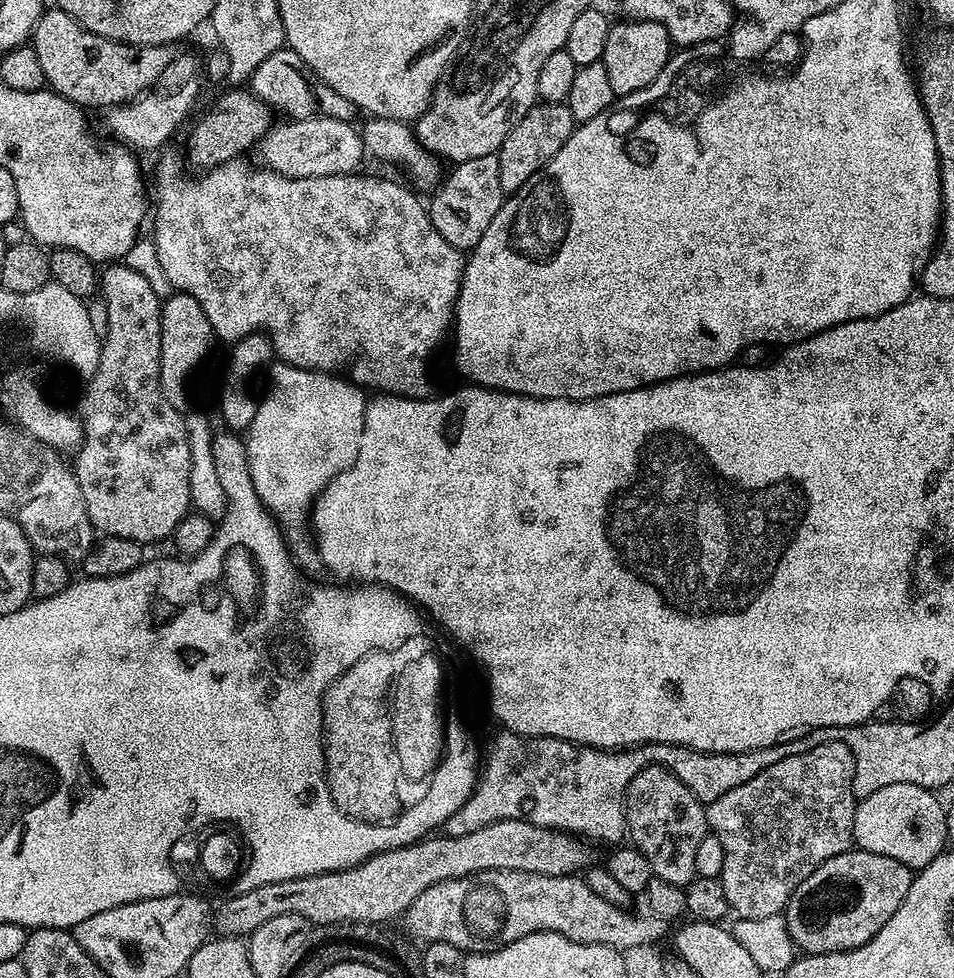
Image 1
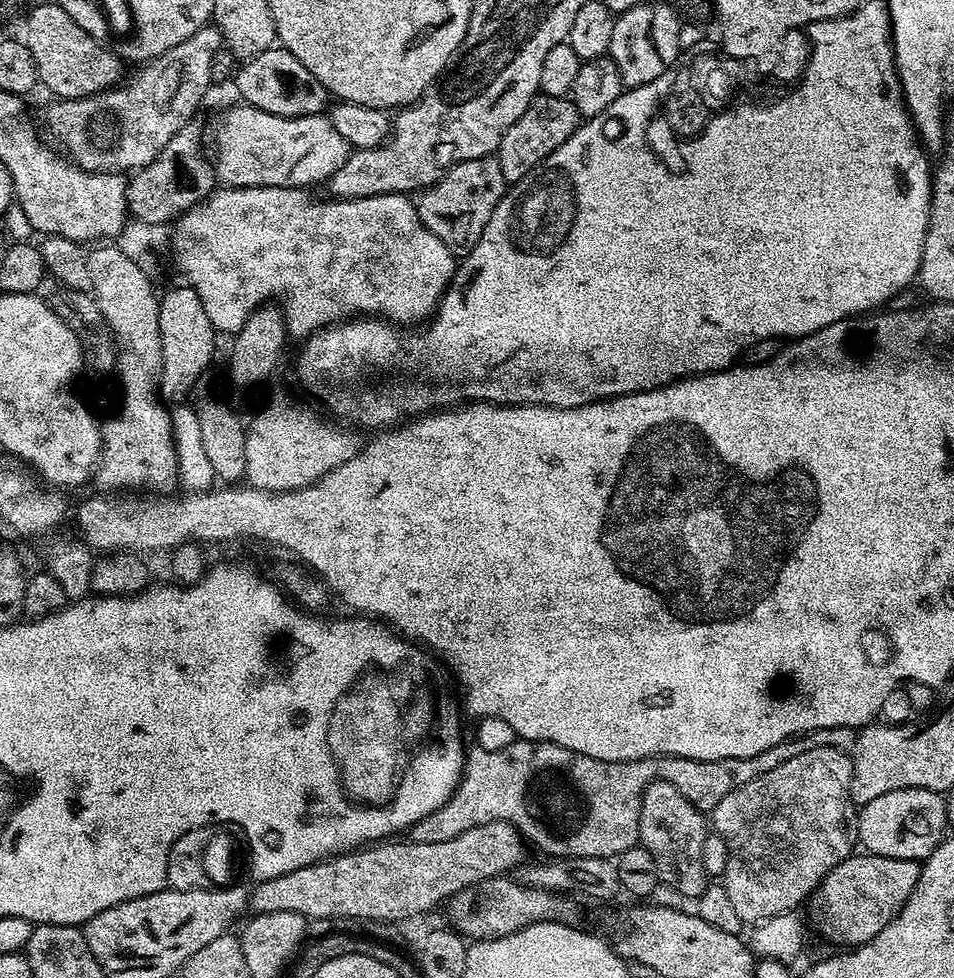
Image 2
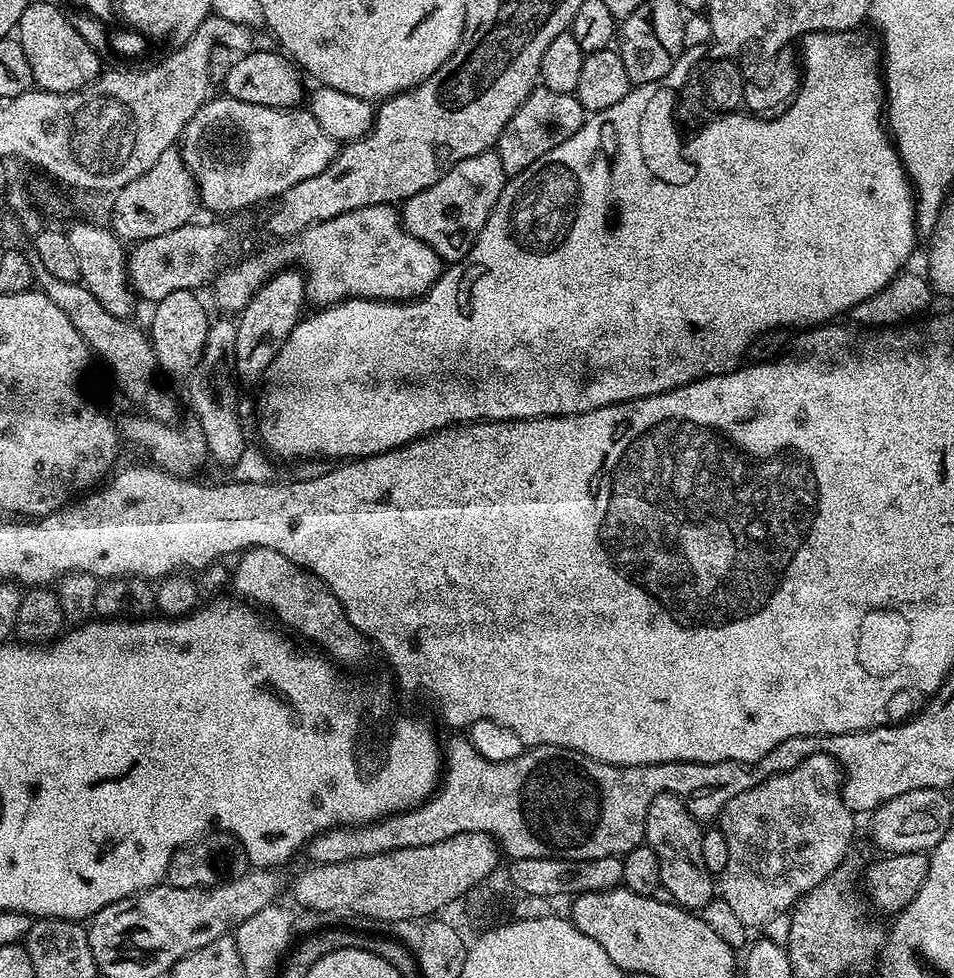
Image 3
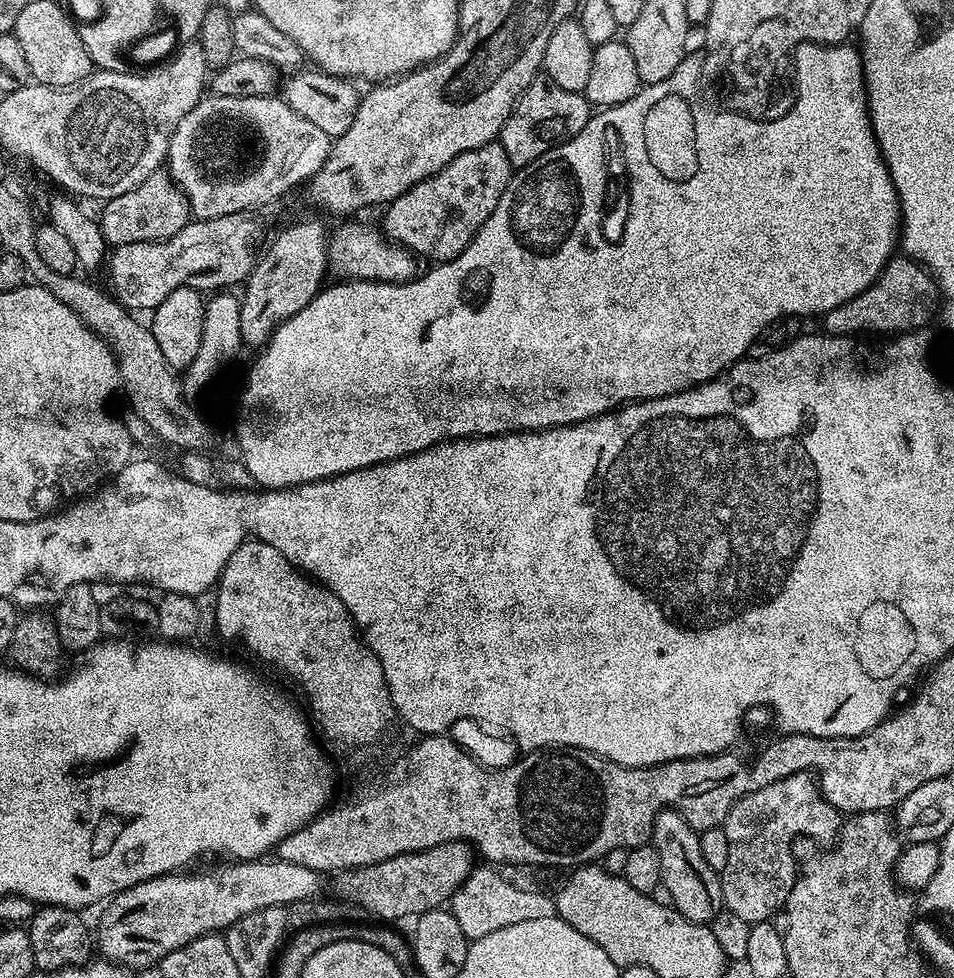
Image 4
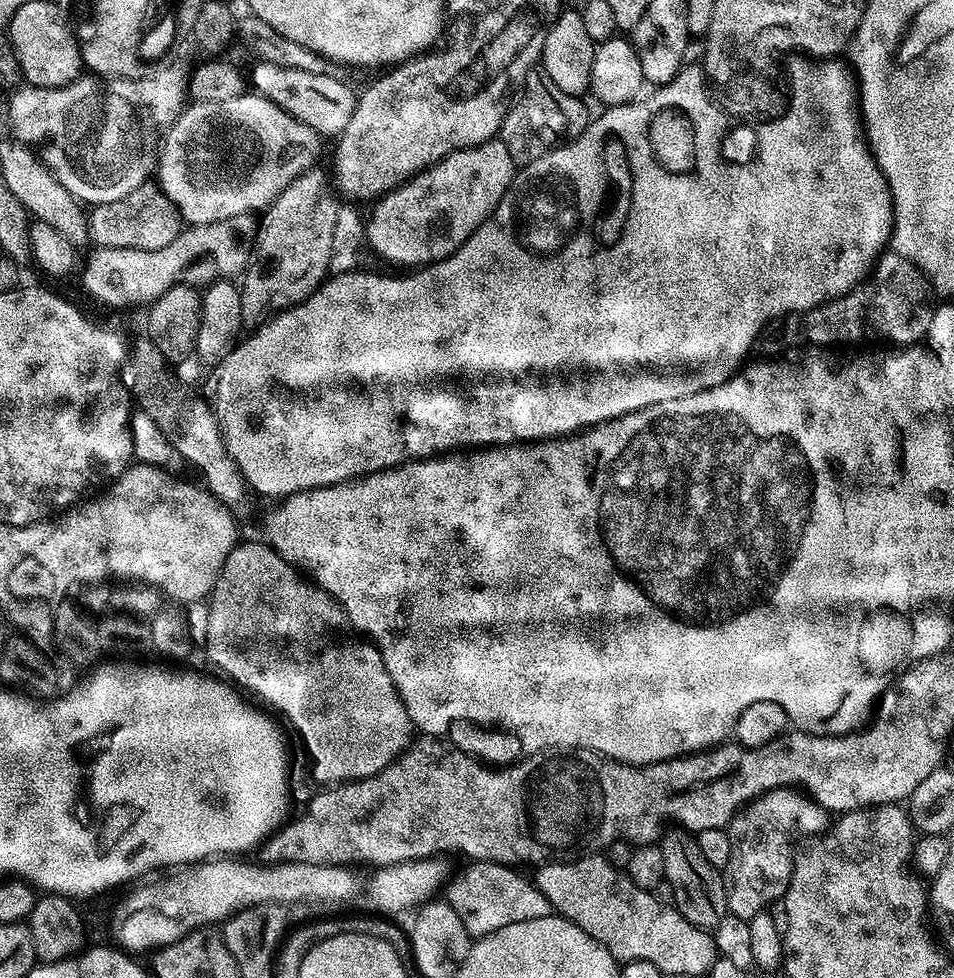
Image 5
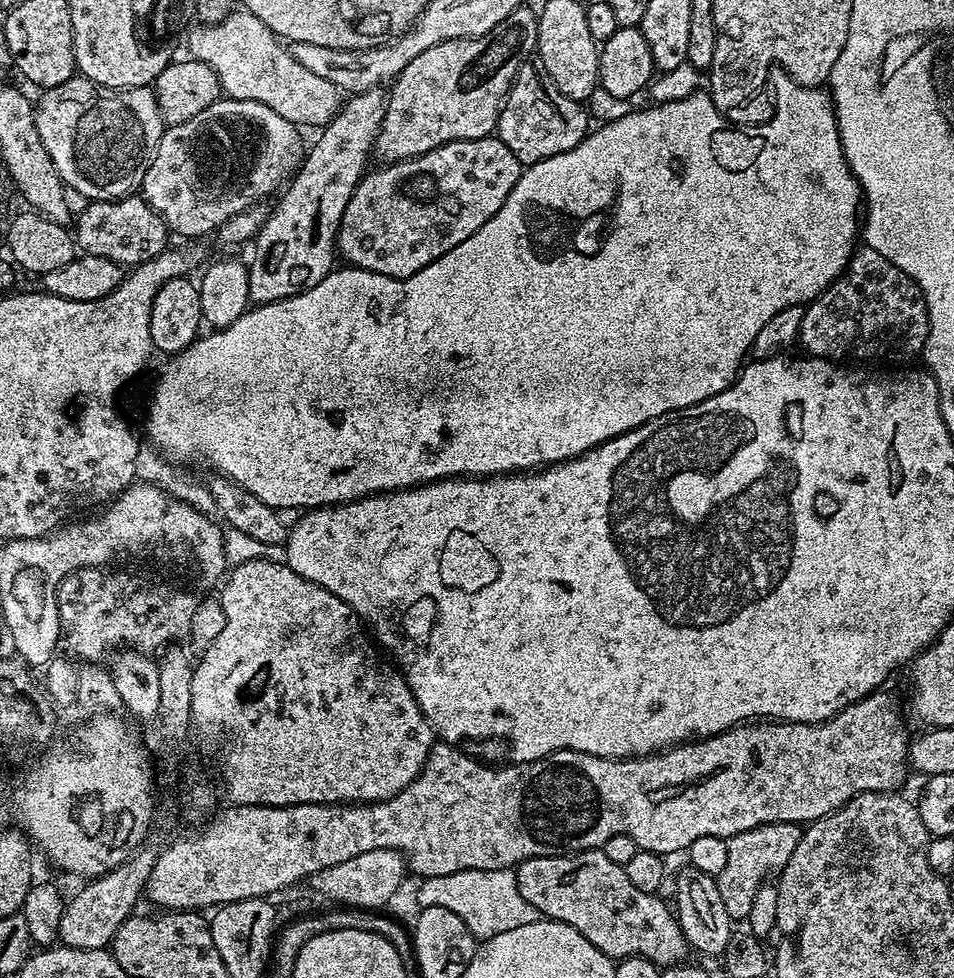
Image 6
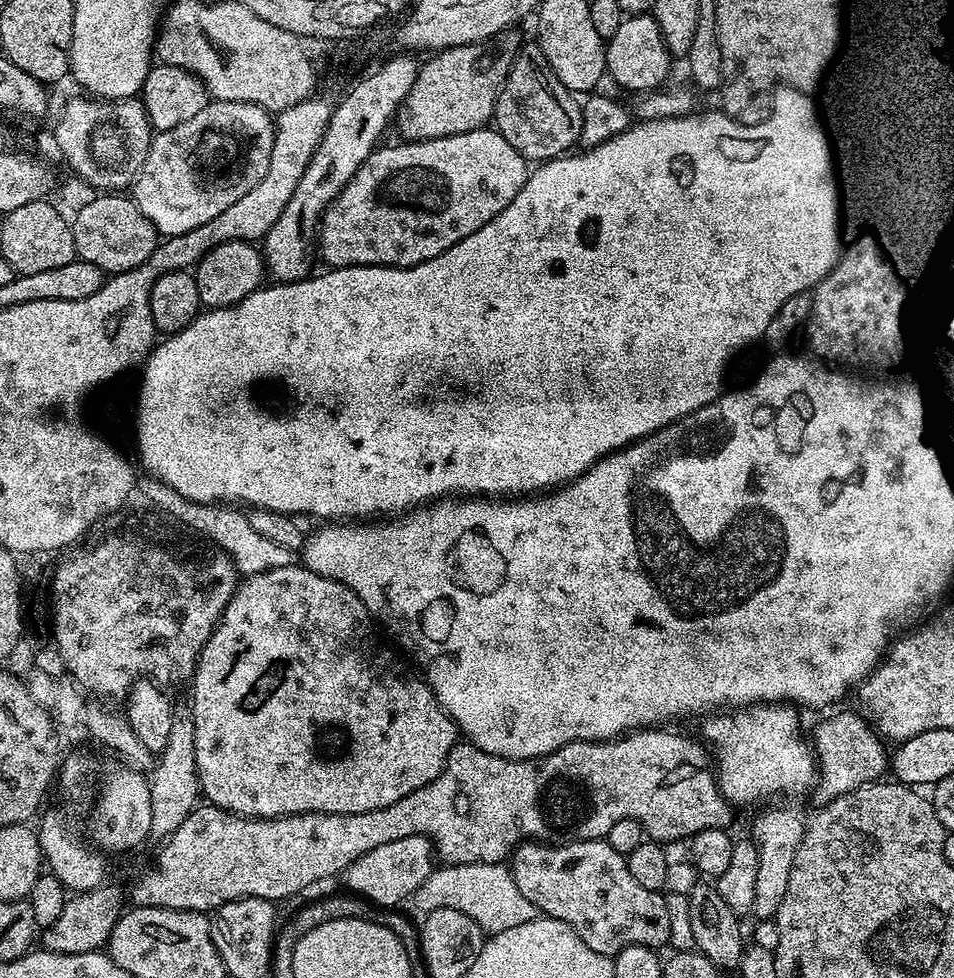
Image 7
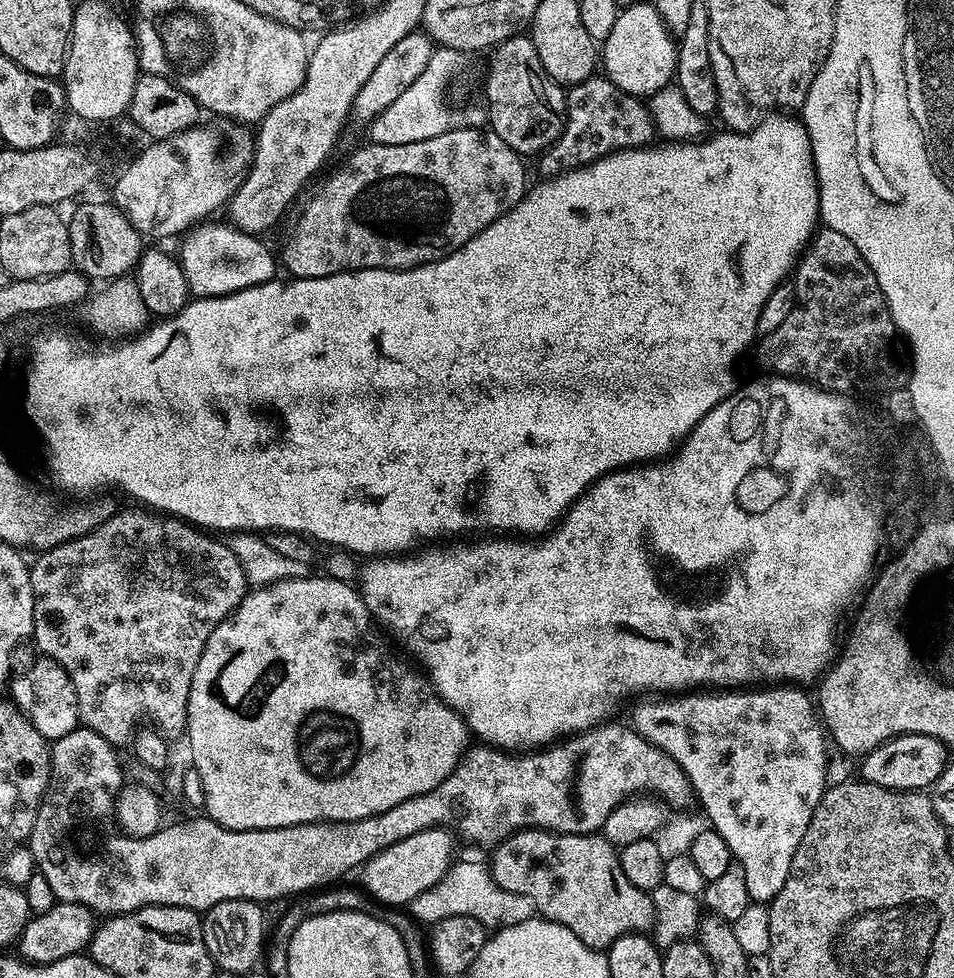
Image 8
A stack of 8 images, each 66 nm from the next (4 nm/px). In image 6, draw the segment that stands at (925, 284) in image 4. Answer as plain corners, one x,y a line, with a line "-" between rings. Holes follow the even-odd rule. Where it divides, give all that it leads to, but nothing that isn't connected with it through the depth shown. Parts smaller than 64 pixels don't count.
867,246
853,251
847,268
803,312
798,320
799,347
821,360
844,362
848,352
857,352
900,366
911,356
919,357
928,342
928,307
922,290
913,277

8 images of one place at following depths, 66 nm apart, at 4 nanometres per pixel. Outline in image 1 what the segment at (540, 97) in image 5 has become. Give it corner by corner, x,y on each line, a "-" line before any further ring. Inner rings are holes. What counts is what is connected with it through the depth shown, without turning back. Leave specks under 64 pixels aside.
538,102
516,123
514,130
506,134
506,142
502,142
500,151
495,153
498,158
498,171
500,171
502,190
505,194
516,192
538,170
542,170
566,146
566,142
572,137
572,131
578,127
578,121
574,114
570,114
567,103

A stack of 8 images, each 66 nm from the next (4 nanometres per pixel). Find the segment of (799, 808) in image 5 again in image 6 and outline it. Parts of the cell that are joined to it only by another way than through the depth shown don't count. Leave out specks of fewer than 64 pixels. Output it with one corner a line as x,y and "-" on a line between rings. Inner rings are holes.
760,824
745,832
727,837
728,855
726,867
716,877
718,894
722,894
722,906
726,906
726,914
730,914
733,922
747,921
750,906
754,902
754,894
771,874
779,873
786,866
796,841
800,839
801,829
796,824

